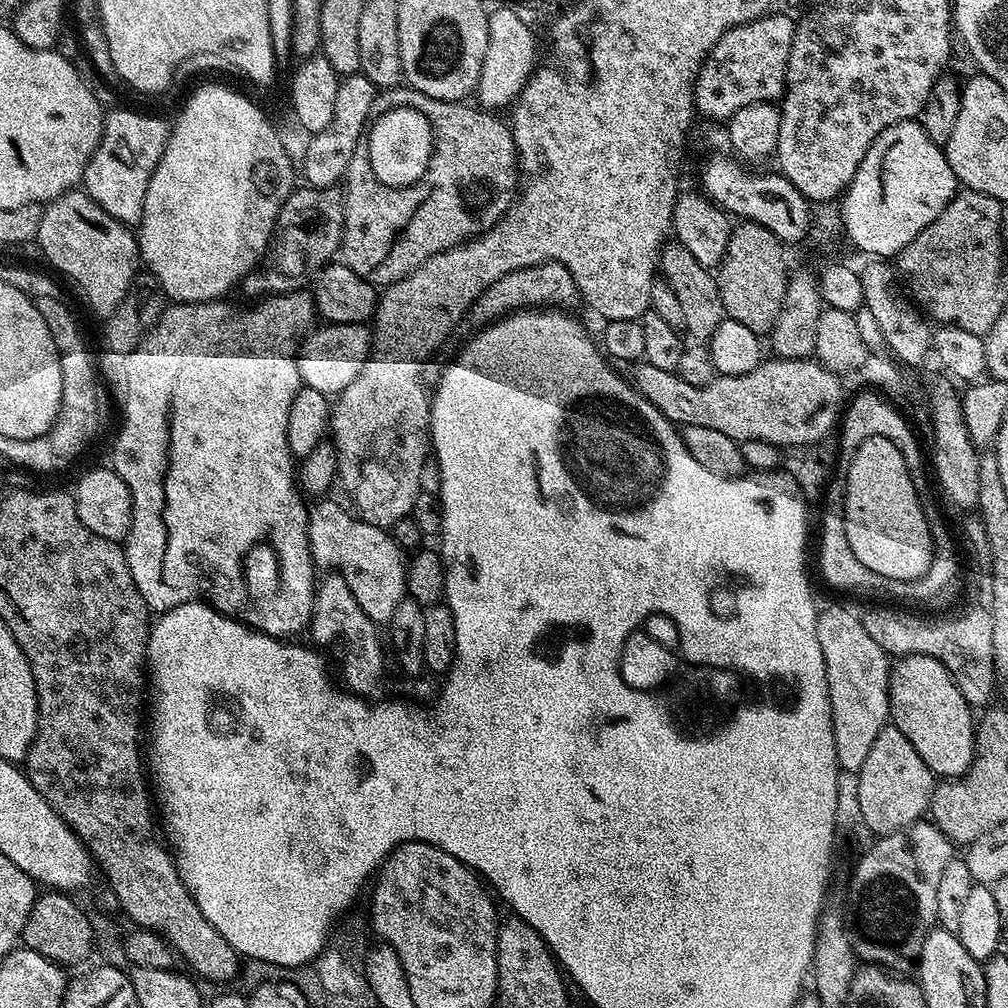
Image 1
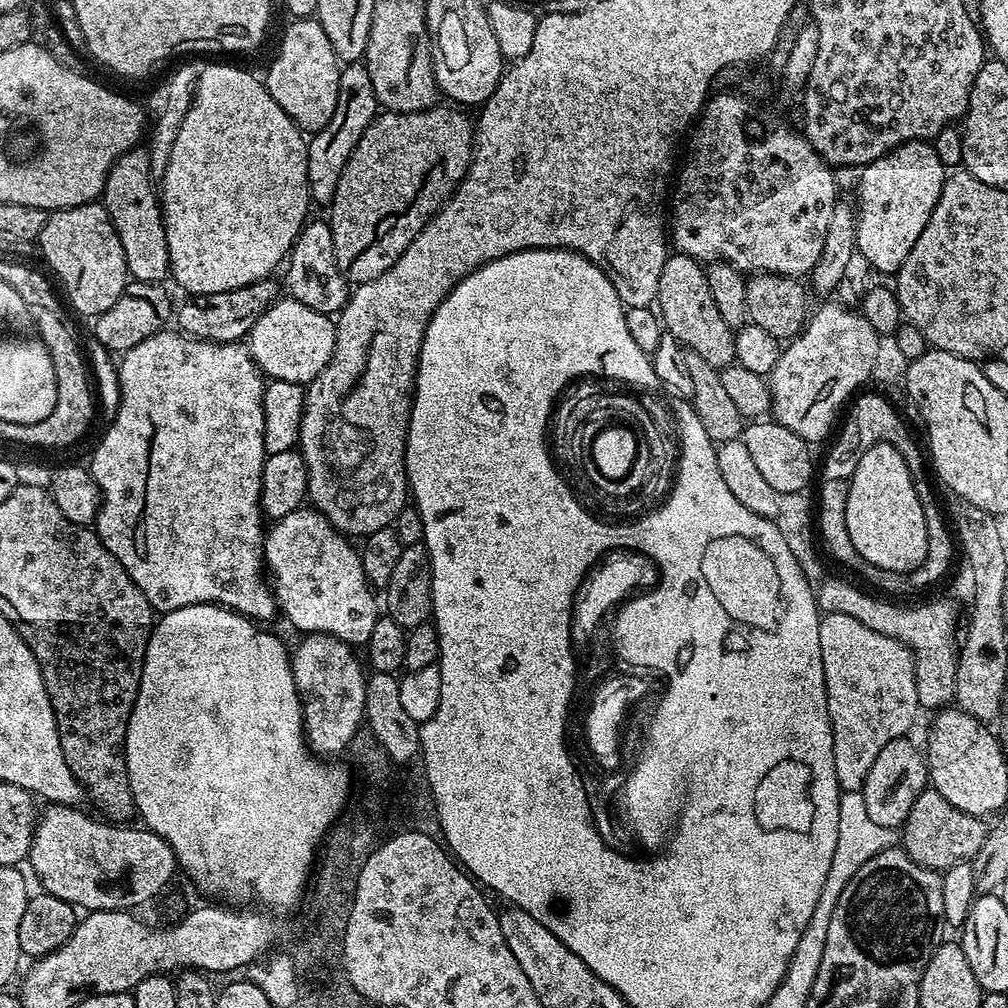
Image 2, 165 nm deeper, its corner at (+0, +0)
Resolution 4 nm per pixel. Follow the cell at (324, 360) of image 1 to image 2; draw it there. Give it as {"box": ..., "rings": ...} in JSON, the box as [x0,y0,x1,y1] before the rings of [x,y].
{"box":[246,298,336,386],"rings":[[[277,298],[258,318],[246,340],[252,360],[265,377],[305,386],[332,361],[336,345],[336,325],[331,315],[310,310],[291,298]]]}

